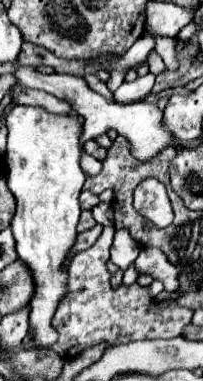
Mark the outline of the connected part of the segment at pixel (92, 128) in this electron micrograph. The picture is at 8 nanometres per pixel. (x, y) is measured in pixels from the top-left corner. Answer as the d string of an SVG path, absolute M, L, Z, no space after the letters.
M20 67L16 73L18 83L22 83L24 87L30 89L44 89L50 95L56 95L58 99L70 103L72 111L80 117L84 117L84 135L82 141L100 137L104 133L108 133L110 129L114 129L118 135L126 137L130 143L130 153L132 157L136 157L138 161L150 161L156 155L160 155L166 147L174 147L176 151L182 149L184 145L176 141L176 137L172 135L172 131L168 131L164 127L164 113L158 109L156 103L134 103L134 105L118 105L114 101L104 99L102 95L94 93L86 81L82 77L76 75L60 75L60 73L52 73L52 75L40 75L34 69L28 67Z

